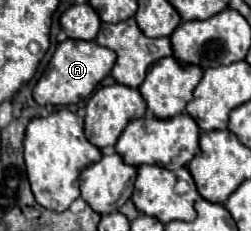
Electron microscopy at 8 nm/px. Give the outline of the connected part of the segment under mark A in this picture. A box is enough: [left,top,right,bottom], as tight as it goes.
[34,39,116,105]

